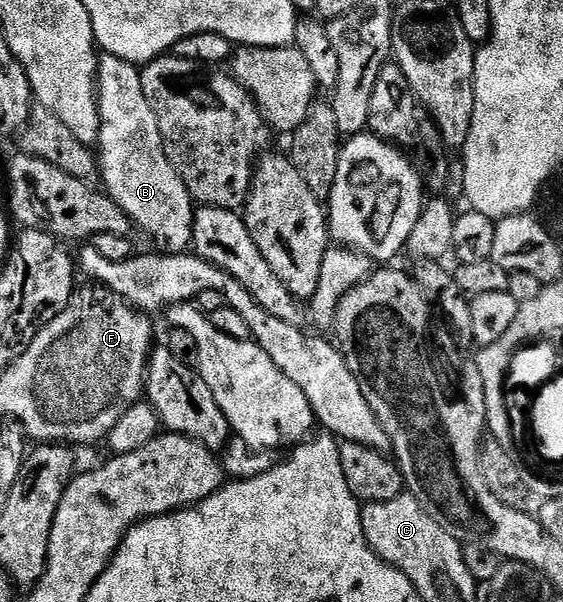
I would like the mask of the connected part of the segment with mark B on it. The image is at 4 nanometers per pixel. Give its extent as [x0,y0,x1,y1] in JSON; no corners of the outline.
[98,53,195,255]

